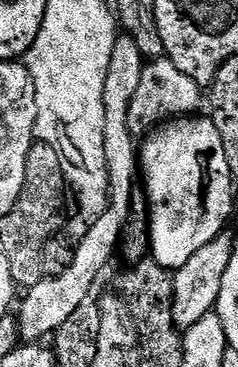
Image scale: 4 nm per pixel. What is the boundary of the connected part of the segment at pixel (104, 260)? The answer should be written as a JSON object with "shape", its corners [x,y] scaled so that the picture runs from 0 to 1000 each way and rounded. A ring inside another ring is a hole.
{"shape":[[[542,95],[500,98],[479,139],[466,144],[462,193],[445,210],[433,286],[445,292],[445,346],[437,387],[445,390],[445,439],[454,466],[454,548],[408,580],[399,599],[374,613],[349,649],[315,670],[319,692],[303,714],[239,755],[189,752],[185,763],[130,779],[84,831],[76,883],[88,921],[118,935],[168,935],[231,913],[265,886],[345,837],[345,815],[378,804],[378,782],[395,782],[395,760],[433,733],[458,730],[471,698],[487,700],[508,676],[508,635],[538,586],[555,572],[550,531],[571,512],[563,482],[580,477],[584,420],[555,368],[555,332],[542,324],[542,292],[563,256],[580,248],[592,210],[605,202],[609,163],[559,104]]]}

